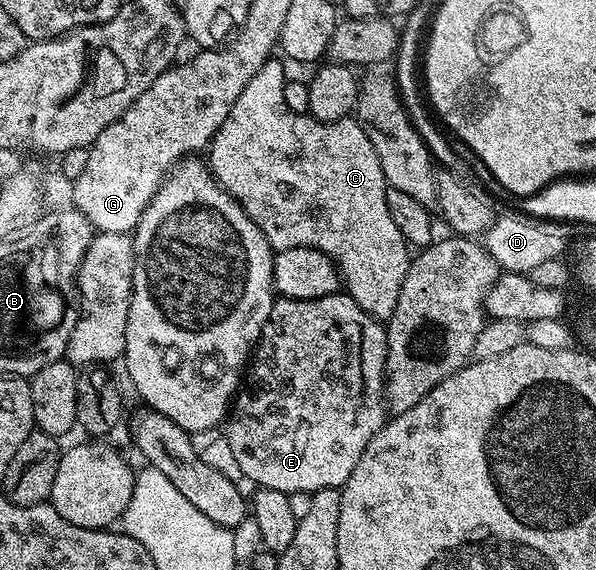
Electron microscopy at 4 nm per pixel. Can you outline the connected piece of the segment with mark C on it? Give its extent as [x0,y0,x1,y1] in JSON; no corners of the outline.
[207,59,411,322]

